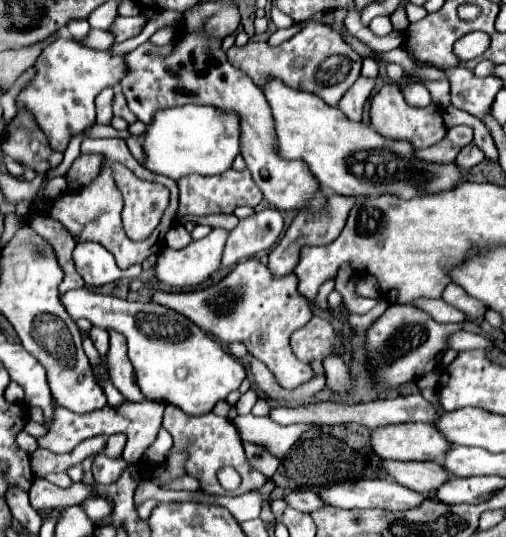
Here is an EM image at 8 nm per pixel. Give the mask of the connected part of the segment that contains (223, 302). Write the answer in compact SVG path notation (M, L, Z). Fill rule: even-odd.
M247 259L237 263L219 283L199 291L155 291L153 301L185 315L225 343L245 343L247 351L267 365L281 387L295 389L313 377L311 365L301 363L289 347L293 323L309 323L313 317L311 303L297 291L297 283L295 273L277 277L259 259Z

